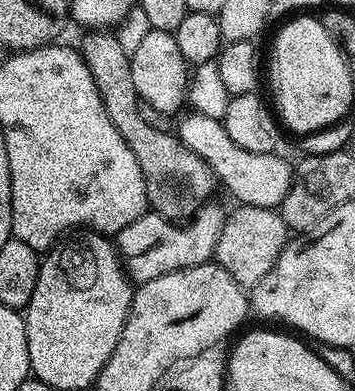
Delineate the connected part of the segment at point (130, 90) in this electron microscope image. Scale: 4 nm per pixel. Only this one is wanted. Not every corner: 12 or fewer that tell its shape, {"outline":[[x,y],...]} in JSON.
{"outline":[[111,32],[81,53],[129,144],[147,205],[191,220],[215,173],[174,133],[143,119],[131,55]]}

